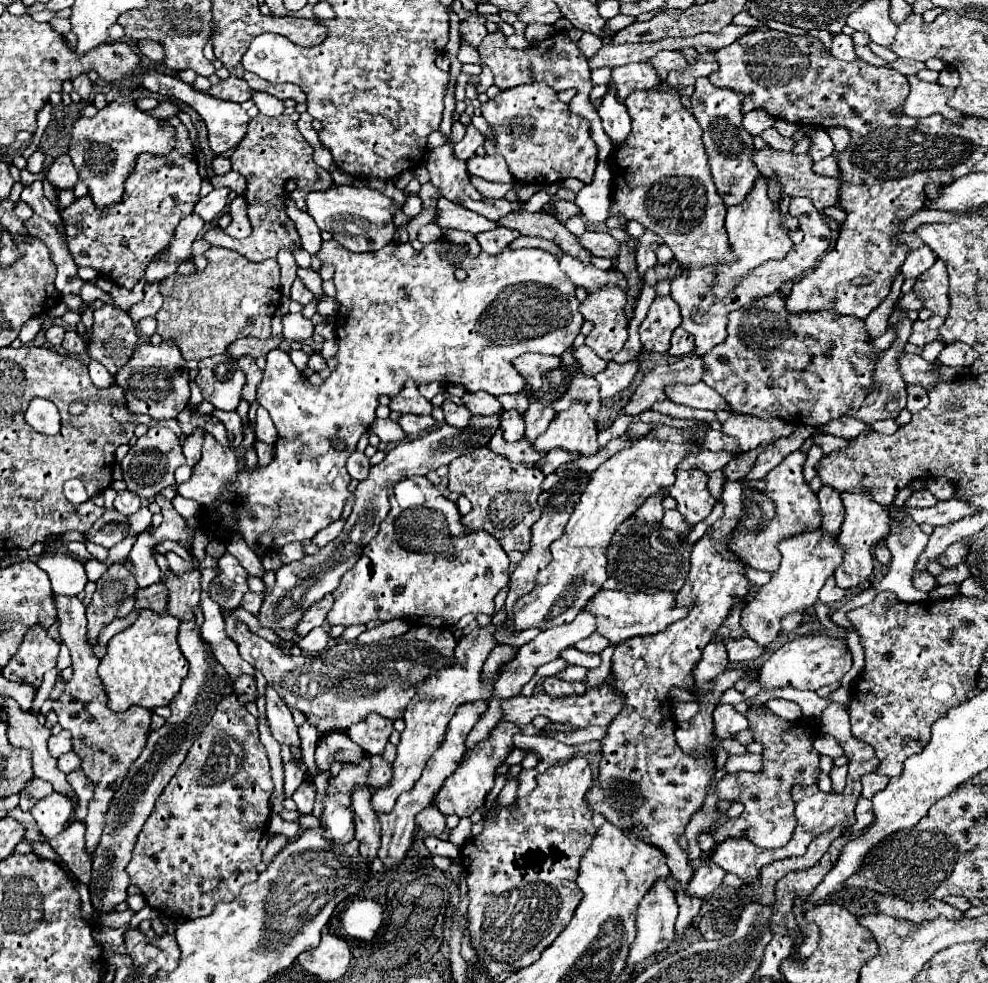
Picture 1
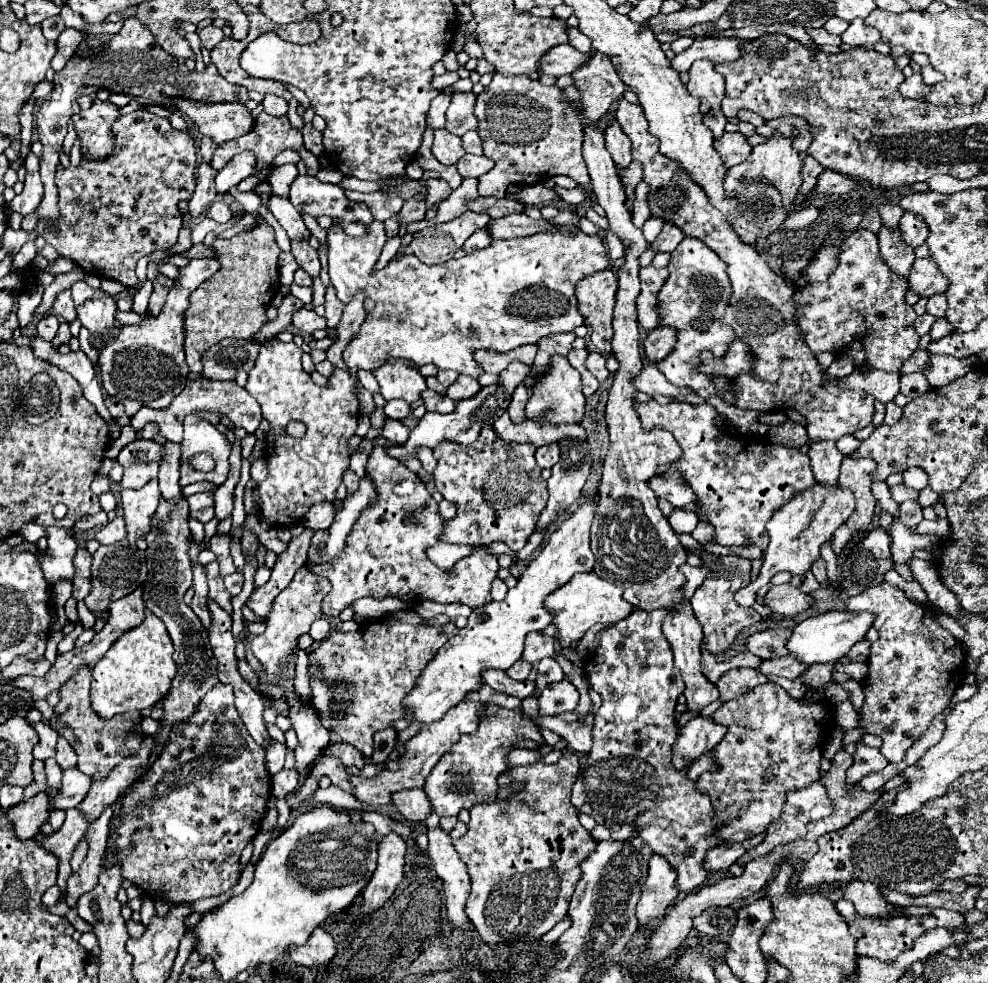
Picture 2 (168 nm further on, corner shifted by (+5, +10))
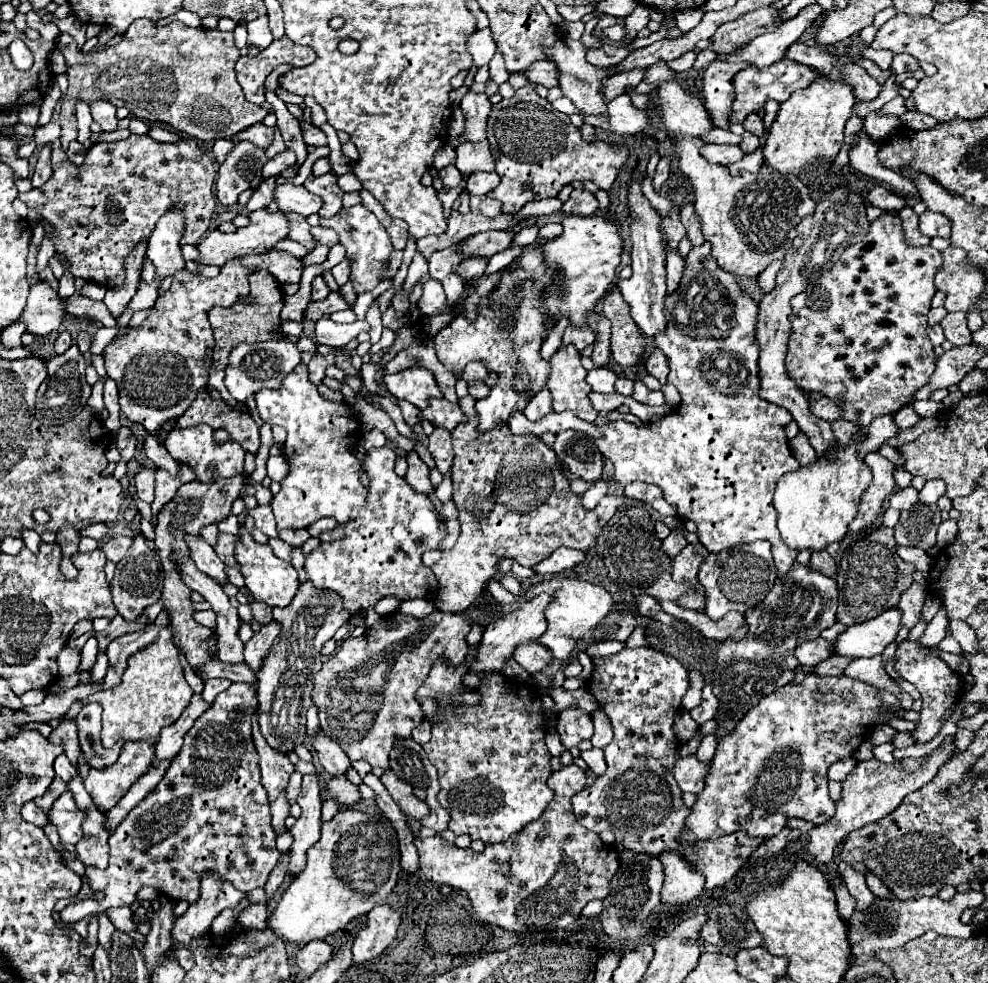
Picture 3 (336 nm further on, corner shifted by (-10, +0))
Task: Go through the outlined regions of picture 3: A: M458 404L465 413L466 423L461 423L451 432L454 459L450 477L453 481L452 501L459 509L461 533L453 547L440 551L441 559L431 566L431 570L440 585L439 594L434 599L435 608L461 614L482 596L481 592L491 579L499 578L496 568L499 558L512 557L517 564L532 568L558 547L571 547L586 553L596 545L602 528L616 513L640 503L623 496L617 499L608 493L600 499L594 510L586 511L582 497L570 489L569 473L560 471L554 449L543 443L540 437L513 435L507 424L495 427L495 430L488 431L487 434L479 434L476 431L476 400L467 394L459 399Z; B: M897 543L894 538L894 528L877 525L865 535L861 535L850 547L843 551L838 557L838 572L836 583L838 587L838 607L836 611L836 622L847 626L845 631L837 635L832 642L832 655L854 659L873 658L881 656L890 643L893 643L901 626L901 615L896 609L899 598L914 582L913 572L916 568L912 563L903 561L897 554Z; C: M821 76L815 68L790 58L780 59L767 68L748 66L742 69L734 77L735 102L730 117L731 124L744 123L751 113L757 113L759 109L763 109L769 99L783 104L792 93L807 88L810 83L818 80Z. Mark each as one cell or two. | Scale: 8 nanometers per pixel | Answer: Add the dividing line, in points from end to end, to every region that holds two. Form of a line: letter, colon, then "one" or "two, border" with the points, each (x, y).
A: one
B: two, border (895, 608), (885, 610), (877, 616), (847, 626)
C: one

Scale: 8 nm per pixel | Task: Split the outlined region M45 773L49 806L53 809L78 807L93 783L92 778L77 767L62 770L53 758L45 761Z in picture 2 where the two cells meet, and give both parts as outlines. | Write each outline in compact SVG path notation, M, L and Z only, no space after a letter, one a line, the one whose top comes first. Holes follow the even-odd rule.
M51 758L45 761L45 773L47 776L47 795L54 797L62 787L63 770L56 760Z
M77 767L63 770L62 787L54 797L49 797L49 806L62 810L78 807L92 783L92 778L81 773Z

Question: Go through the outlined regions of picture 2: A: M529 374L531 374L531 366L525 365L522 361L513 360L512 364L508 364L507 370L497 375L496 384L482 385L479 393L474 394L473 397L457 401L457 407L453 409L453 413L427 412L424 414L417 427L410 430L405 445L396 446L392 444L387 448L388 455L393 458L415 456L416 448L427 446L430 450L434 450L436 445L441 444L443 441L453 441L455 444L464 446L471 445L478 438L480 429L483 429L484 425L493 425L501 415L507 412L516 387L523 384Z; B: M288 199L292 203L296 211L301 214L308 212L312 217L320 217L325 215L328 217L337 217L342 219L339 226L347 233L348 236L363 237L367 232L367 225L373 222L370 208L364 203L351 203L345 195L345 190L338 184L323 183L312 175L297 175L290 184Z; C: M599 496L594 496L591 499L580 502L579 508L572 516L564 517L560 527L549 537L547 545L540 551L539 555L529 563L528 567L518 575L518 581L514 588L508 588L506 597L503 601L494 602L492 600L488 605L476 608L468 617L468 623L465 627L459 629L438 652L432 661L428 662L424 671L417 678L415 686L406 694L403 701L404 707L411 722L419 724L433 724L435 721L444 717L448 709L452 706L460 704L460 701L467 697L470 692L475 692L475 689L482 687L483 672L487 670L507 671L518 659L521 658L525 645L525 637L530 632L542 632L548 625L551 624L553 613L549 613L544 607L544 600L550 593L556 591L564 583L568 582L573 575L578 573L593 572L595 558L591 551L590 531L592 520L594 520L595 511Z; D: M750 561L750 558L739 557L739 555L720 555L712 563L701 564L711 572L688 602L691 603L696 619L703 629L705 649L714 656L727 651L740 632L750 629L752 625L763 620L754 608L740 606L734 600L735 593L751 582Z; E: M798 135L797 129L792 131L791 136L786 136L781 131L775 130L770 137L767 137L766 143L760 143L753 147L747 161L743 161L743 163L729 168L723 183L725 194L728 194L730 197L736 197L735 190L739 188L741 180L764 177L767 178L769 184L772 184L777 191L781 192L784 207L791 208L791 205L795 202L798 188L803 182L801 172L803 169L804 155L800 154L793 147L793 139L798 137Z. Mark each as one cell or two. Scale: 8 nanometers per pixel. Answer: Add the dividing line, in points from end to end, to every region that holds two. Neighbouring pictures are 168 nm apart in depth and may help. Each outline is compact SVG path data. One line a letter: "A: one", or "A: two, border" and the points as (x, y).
A: one
B: one
C: one
D: one
E: one

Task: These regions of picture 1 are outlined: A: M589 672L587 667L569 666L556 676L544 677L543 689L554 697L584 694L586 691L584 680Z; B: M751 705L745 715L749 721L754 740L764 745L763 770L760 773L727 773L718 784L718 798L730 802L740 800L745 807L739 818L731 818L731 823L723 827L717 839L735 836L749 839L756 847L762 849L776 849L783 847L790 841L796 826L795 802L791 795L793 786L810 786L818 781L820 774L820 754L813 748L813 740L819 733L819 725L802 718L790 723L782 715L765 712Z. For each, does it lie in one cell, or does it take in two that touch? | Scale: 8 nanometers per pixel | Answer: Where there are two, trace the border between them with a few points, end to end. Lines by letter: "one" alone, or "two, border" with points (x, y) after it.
A: two, border (556, 677), (567, 681), (572, 679), (583, 681)
B: one

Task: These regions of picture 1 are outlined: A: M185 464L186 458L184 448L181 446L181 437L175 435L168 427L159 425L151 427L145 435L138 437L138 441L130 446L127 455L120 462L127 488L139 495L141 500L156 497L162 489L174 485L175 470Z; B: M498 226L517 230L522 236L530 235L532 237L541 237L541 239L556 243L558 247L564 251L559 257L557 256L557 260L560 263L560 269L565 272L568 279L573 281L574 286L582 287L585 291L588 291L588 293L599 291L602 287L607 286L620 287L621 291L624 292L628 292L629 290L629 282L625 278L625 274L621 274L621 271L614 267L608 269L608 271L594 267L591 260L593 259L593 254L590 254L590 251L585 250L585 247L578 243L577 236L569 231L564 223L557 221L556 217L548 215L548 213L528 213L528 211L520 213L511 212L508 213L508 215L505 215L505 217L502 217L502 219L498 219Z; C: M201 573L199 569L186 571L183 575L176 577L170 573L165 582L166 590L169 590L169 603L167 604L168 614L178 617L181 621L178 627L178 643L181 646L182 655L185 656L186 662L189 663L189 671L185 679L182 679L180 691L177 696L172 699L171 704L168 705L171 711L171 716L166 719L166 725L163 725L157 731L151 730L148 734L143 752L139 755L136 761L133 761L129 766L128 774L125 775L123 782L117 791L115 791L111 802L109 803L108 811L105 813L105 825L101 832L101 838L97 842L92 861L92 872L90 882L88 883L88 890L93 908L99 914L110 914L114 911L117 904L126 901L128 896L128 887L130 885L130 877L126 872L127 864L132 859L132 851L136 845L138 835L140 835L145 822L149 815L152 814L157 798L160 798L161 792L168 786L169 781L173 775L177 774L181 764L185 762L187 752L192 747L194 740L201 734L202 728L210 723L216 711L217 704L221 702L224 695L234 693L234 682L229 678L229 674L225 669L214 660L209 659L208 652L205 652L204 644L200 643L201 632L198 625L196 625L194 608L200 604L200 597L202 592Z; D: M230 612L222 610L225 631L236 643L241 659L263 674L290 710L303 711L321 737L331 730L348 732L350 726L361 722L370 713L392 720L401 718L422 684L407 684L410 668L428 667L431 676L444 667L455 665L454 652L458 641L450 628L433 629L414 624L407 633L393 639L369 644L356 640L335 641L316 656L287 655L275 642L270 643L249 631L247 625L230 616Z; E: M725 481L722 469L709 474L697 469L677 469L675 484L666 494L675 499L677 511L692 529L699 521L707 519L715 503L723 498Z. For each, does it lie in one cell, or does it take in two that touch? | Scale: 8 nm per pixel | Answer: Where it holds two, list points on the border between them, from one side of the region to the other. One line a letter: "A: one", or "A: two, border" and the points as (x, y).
A: one
B: two, border (564, 252), (569, 252), (592, 266)
C: one
D: one
E: two, border (708, 474), (706, 486), (716, 501)

